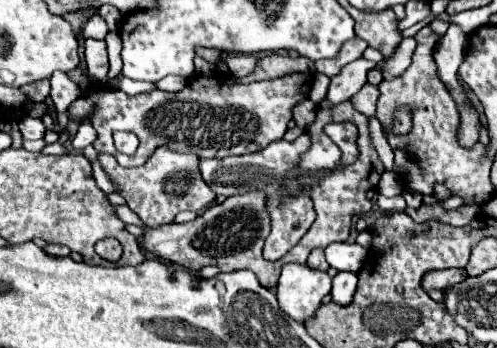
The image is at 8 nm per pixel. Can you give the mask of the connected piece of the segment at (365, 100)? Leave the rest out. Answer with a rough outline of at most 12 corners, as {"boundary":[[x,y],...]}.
{"boundary":[[364,84],[350,98],[352,106],[366,116],[374,116],[378,86]]}

